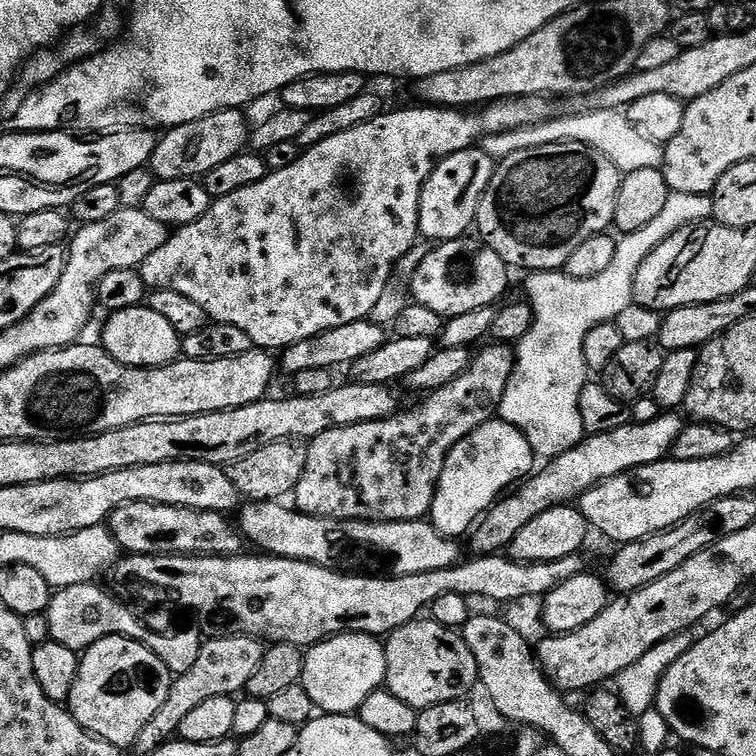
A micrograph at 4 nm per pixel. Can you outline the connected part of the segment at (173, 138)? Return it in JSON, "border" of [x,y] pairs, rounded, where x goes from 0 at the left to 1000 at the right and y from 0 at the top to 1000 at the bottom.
{"border":[[[300,143],[272,156],[221,171],[204,193],[198,213],[202,233],[208,238],[265,238],[278,230],[283,220],[324,200],[331,190],[331,163],[323,152],[319,144]]]}

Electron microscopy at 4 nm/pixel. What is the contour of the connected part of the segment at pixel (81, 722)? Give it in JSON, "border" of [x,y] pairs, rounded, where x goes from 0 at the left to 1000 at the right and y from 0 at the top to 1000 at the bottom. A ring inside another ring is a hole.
{"border":[[[142,841],[135,849],[124,849],[108,864],[103,881],[103,897],[98,897],[98,909],[93,911],[93,923],[87,933],[90,942],[103,955],[103,960],[114,964],[119,974],[139,979],[160,992],[173,991],[179,985],[183,971],[193,962],[193,955],[209,944],[214,929],[225,918],[225,907],[230,890],[190,852],[165,841]]]}

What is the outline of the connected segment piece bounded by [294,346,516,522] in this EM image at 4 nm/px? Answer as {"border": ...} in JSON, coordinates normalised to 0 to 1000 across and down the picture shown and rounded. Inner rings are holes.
{"border":[[[672,458],[636,459],[624,481],[601,505],[565,520],[557,534],[525,544],[509,556],[479,558],[431,569],[406,583],[405,622],[389,652],[389,671],[433,688],[493,688],[495,690],[542,690],[562,687],[571,676],[574,653],[585,627],[585,616],[601,590],[616,574],[632,569],[661,544],[664,521],[683,487],[683,467]]]}

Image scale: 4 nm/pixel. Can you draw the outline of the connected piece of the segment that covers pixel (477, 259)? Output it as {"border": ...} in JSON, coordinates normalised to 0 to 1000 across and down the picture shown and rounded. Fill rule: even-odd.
{"border":[[[634,316],[589,317],[567,331],[553,357],[548,357],[542,392],[549,401],[563,405],[563,410],[574,410],[581,418],[610,418],[622,410],[649,407],[665,398],[667,385],[672,381],[672,360],[675,354],[667,343]]]}

